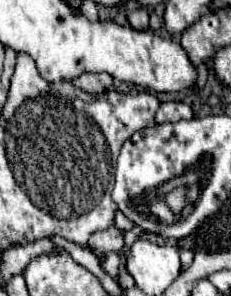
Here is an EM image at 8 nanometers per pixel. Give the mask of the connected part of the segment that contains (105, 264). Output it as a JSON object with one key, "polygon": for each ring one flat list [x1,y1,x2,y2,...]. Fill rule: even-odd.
{"polygon":[[104,253,104,255,98,255,100,257,100,265,102,269,112,275,112,277,118,277,118,265,122,263,120,255,118,253]]}

